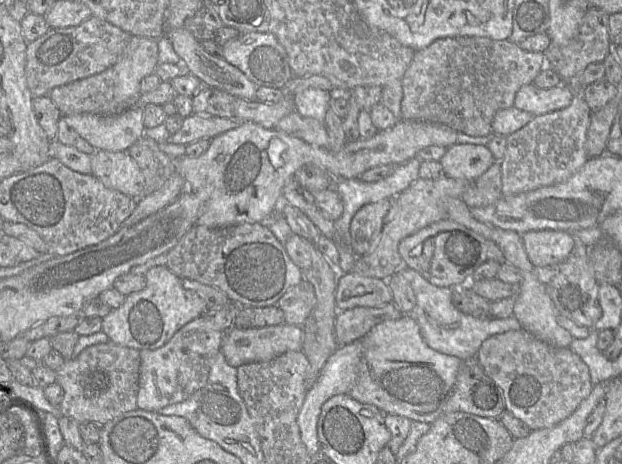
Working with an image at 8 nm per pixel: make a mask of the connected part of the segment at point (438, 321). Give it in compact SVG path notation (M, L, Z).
M402 266L400 270L409 281L416 298L416 304L410 316L418 323L425 342L440 353L465 360L476 356L482 342L492 335L522 329L513 315L507 318L491 318L474 317L463 313L452 303L453 288L435 286L413 269Z

